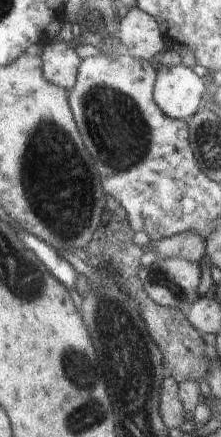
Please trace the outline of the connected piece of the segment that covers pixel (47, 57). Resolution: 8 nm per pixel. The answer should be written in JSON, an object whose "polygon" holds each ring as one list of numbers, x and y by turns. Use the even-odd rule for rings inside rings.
{"polygon":[[52,41,44,48,42,55,42,71,45,81,51,81,67,92,73,89,76,82,80,57,73,43]]}

